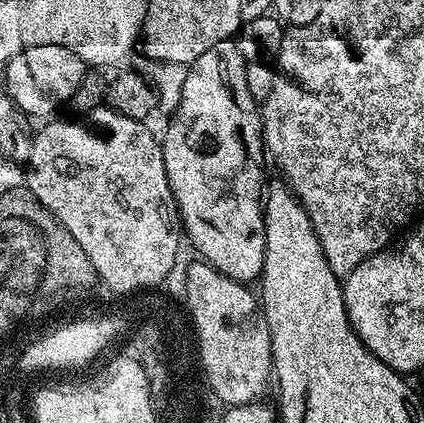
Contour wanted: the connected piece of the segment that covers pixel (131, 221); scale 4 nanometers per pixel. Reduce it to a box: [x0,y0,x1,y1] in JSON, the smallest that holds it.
[25,110,181,290]

